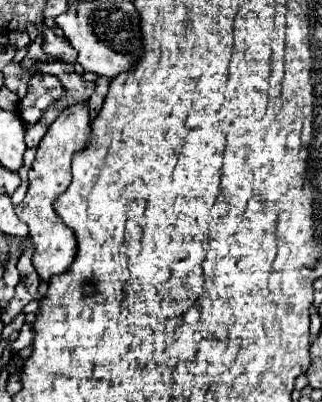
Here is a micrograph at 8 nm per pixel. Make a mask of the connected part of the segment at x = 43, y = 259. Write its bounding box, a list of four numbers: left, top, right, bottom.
[17,105,91,281]

